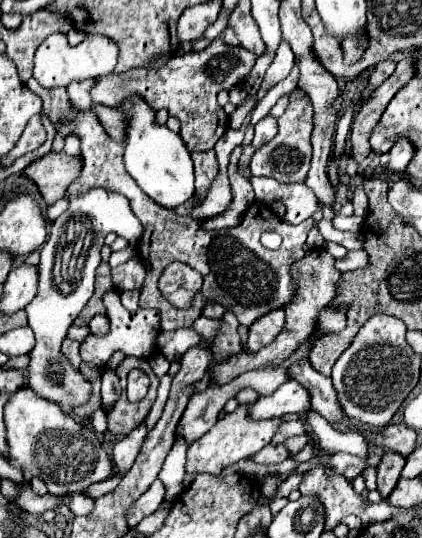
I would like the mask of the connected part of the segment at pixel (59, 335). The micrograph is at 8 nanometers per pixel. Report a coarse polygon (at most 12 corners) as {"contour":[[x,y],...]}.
{"contour":[[124,195],[68,197],[40,249],[28,387],[62,407],[92,385],[60,355],[112,231],[144,227]]}

